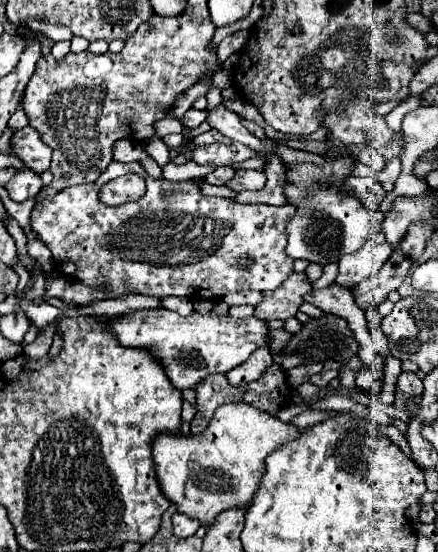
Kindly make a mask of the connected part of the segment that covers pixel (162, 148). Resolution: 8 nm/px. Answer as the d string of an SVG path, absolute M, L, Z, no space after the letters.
M158 139L158 141L146 141L146 151L148 151L148 155L150 155L160 167L164 167L164 165L170 161L168 147L166 147L166 143L164 143L162 139Z

